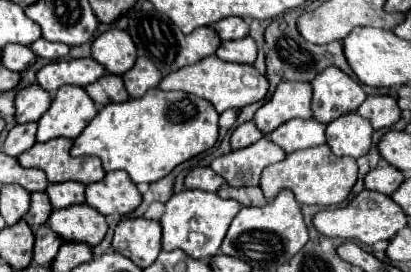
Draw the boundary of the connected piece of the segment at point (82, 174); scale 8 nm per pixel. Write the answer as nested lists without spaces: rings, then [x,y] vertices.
[[[52,139],[48,143],[36,143],[32,149],[18,157],[22,167],[38,167],[46,173],[50,183],[80,181],[84,185],[100,181],[106,171],[98,157],[72,157],[70,139]]]

